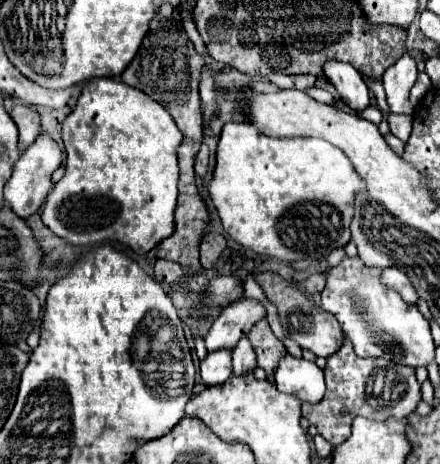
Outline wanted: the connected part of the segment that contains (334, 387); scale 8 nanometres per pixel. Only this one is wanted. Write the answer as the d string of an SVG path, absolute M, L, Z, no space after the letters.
M344 338L338 352L328 356L324 376L326 376L326 394L324 394L324 398L318 404L302 404L302 416L310 424L314 424L318 428L318 434L324 440L328 440L332 446L342 444L350 436L350 426L352 426L352 420L356 416L364 416L364 418L370 418L370 420L386 420L390 416L404 418L410 412L414 412L416 404L422 400L420 384L416 382L416 376L414 376L412 368L402 366L402 364L394 364L394 362L384 360L384 358L360 358L352 350L352 344L348 342L348 338Z

